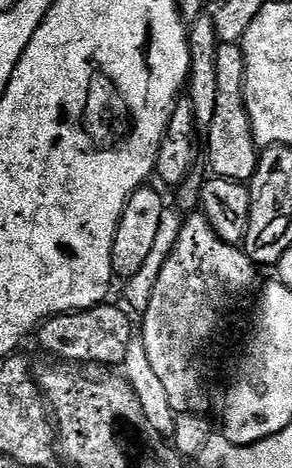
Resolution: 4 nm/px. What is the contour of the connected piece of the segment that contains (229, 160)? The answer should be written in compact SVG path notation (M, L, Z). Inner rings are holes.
M219 44L216 75L220 78L220 88L216 91L216 115L212 115L212 123L204 137L206 153L210 156L209 172L216 177L248 183L254 178L260 147L254 141L252 123L246 110L246 63L241 44Z

